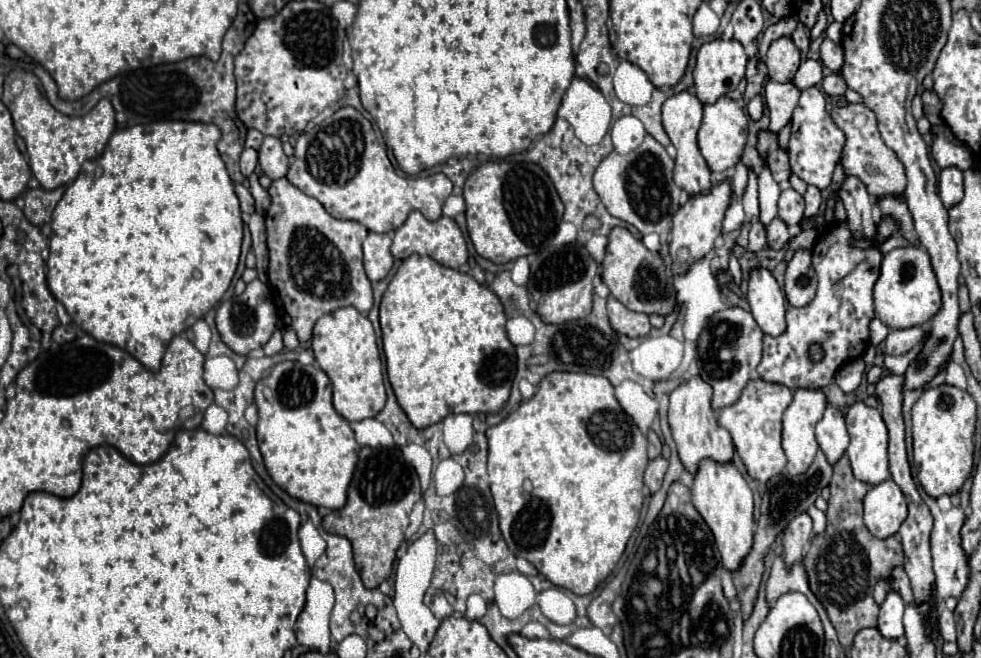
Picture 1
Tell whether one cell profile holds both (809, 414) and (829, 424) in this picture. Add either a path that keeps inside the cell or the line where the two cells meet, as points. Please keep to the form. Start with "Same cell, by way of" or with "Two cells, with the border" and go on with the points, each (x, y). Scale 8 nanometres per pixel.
Two cells, with the border (820, 451), (815, 436), (815, 424), (817, 424), (817, 422), (819, 422), (819, 420), (823, 418), (825, 408), (828, 406), (828, 404)

